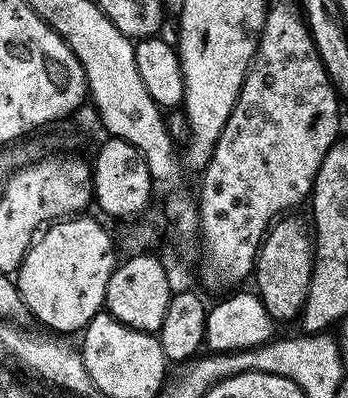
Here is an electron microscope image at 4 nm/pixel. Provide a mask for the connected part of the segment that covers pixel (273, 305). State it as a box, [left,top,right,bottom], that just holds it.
[255,216,314,324]

